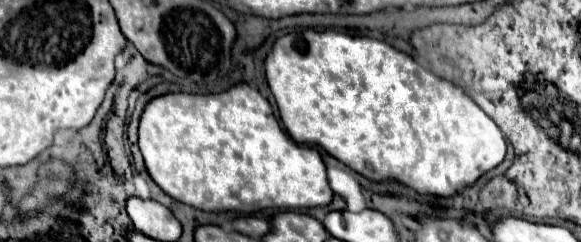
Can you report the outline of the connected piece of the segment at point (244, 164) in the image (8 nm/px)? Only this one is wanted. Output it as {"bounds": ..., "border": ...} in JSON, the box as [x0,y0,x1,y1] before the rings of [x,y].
{"bounds":[138,84,334,214],"border":[[[236,84],[232,86],[230,90],[226,92],[220,92],[220,94],[208,94],[208,96],[200,96],[200,94],[166,94],[166,96],[160,96],[160,98],[154,98],[152,102],[148,102],[148,106],[144,108],[144,114],[140,118],[140,140],[138,140],[138,146],[140,146],[140,152],[144,156],[144,162],[146,162],[146,168],[148,168],[148,174],[152,176],[152,180],[174,200],[182,202],[182,204],[188,204],[192,208],[198,208],[198,210],[204,210],[204,212],[240,212],[240,214],[252,214],[252,212],[258,212],[258,210],[264,210],[264,208],[278,208],[278,210],[296,210],[296,208],[314,208],[314,206],[328,206],[334,198],[332,194],[332,188],[328,184],[328,178],[326,178],[326,166],[318,154],[316,148],[310,148],[310,146],[302,146],[302,144],[296,144],[278,124],[274,112],[272,112],[272,106],[268,104],[268,100],[252,86],[248,84]]]}

